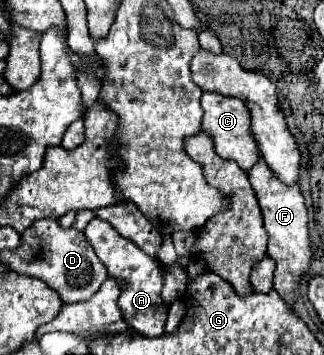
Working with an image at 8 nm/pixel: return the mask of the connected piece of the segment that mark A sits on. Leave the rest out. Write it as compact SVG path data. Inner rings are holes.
M94 218L86 230L86 238L94 246L98 258L108 270L108 276L120 284L120 298L118 306L126 320L126 324L142 336L162 336L166 318L168 318L168 304L162 300L162 286L164 286L164 268L158 260L150 258L142 252L134 242L122 238L106 220Z

